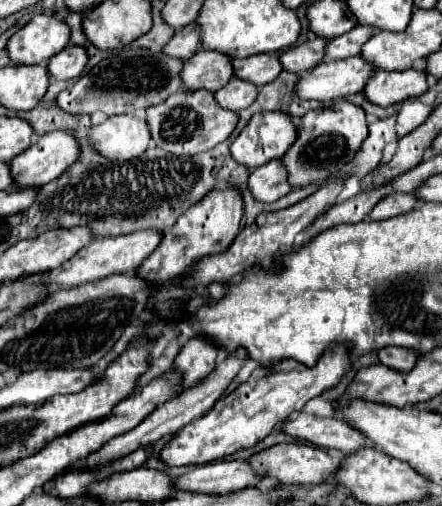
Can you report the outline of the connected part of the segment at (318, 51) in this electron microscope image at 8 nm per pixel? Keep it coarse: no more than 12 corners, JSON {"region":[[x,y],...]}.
{"region":[[324,37],[308,39],[282,53],[292,73],[310,71],[324,61]]}

